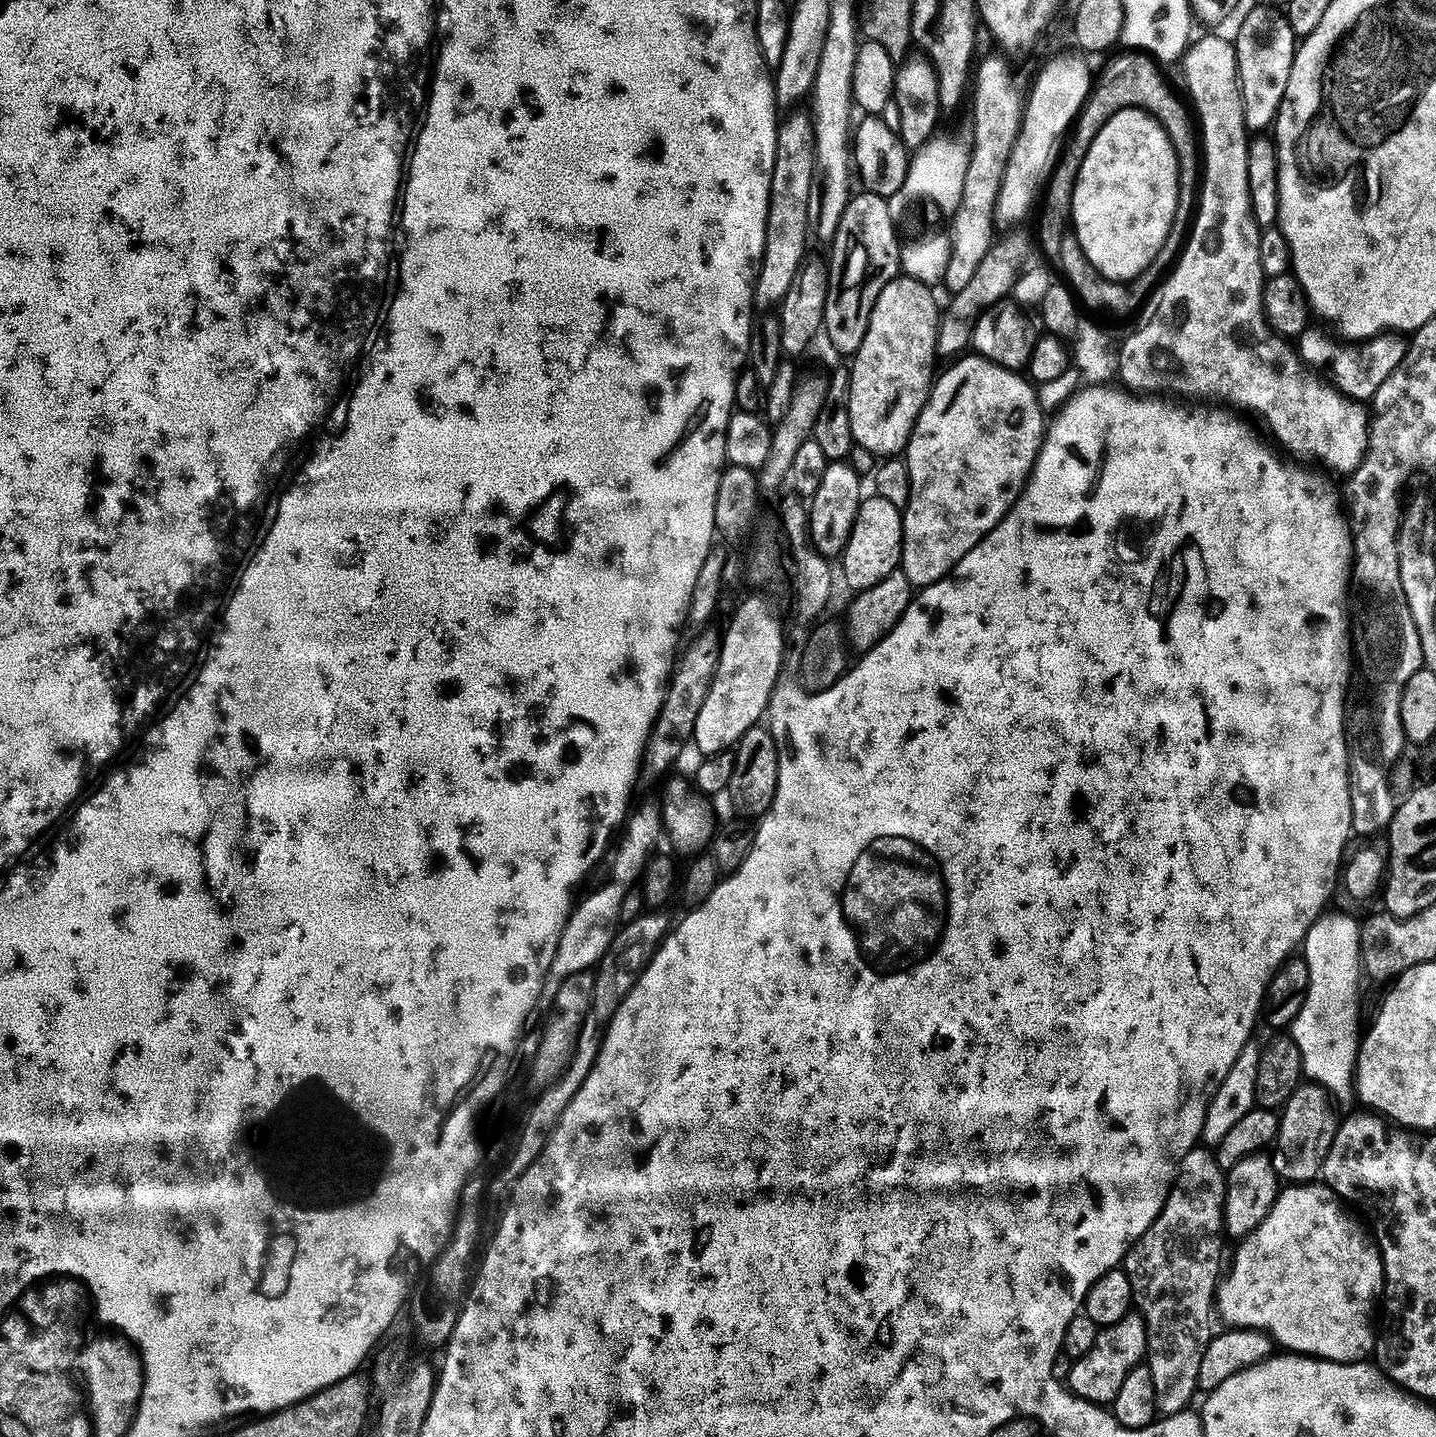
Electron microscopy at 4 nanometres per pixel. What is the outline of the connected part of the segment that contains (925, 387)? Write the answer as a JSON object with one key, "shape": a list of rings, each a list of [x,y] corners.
{"shape":[[[903,274],[895,276],[890,282],[886,282],[886,286],[882,286],[882,294],[878,294],[878,302],[874,302],[874,310],[870,314],[870,326],[866,326],[866,338],[862,338],[862,346],[858,346],[856,355],[850,360],[850,375],[848,378],[848,409],[850,410],[850,430],[852,431],[852,439],[857,445],[866,450],[870,450],[877,457],[892,458],[897,454],[903,453],[908,446],[908,439],[912,433],[912,427],[916,424],[918,414],[922,410],[922,406],[928,400],[928,393],[934,383],[934,371],[932,367],[938,363],[936,354],[936,335],[938,334],[938,326],[940,325],[941,305],[936,305],[936,296],[931,287],[922,282],[918,282],[914,278]]]}

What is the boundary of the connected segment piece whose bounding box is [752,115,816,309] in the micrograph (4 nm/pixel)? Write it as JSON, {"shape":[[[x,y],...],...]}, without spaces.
{"shape":[[[807,115],[794,116],[786,124],[781,123],[776,129],[776,153],[774,154],[774,174],[772,175],[772,200],[768,204],[768,221],[764,239],[764,259],[756,273],[756,282],[752,285],[752,303],[757,309],[775,309],[790,286],[796,280],[796,274],[805,263],[804,247],[810,241],[810,186],[814,178],[814,158],[816,157],[816,135],[812,121]]]}

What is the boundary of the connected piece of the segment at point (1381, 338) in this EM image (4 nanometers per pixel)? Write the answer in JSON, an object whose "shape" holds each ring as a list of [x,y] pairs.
{"shape":[[[1309,326],[1298,337],[1298,355],[1309,368],[1320,374],[1327,374],[1331,383],[1343,396],[1357,402],[1371,401],[1378,386],[1382,386],[1382,382],[1390,378],[1394,366],[1402,362],[1408,349],[1408,340],[1400,334],[1372,336],[1360,343],[1336,340],[1331,340],[1326,333],[1319,332],[1315,326]]]}

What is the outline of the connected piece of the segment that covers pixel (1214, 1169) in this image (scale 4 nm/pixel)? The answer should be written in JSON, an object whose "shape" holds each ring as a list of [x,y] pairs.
{"shape":[[[1208,1146],[1191,1148],[1186,1158],[1182,1158],[1180,1171],[1176,1173],[1176,1183],[1172,1185],[1163,1210],[1136,1239],[1122,1261],[1124,1273],[1130,1278],[1135,1311],[1144,1317],[1148,1339],[1146,1363],[1153,1378],[1156,1411],[1164,1416],[1183,1412],[1191,1405],[1188,1403],[1192,1395],[1198,1392],[1198,1370],[1201,1369],[1203,1355],[1214,1337],[1214,1297],[1222,1276],[1220,1247],[1225,1240],[1223,1235],[1219,1236],[1224,1228],[1225,1187],[1226,1172],[1217,1162],[1213,1149]]]}

